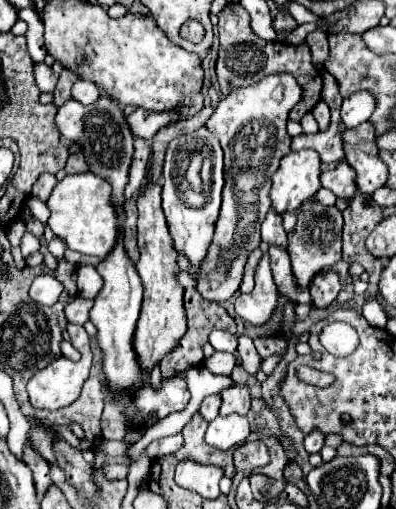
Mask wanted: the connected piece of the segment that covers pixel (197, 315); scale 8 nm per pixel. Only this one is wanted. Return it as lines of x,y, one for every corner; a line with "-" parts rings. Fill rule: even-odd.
187,288
185,290
185,312
187,312
187,332
185,336
177,342
177,346
173,348
173,352
169,352
163,359
165,367
160,367
162,378
173,378
176,372
182,372
189,368
196,367
204,359
203,344
207,342
209,334
217,328
229,328
229,332
237,332
235,330
235,320
227,314
227,310
211,300
205,300
195,288

